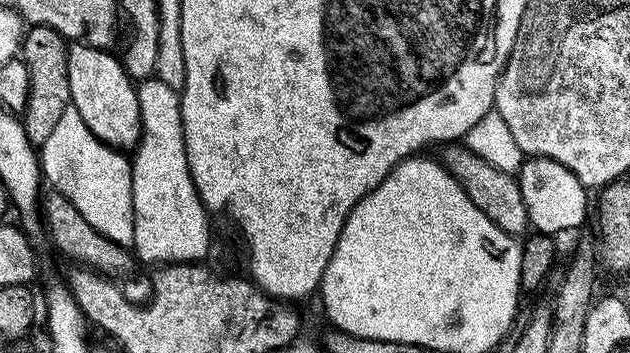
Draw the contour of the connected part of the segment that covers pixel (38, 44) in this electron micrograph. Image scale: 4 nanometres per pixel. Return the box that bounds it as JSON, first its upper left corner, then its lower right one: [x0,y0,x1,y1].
[21,24,72,146]

